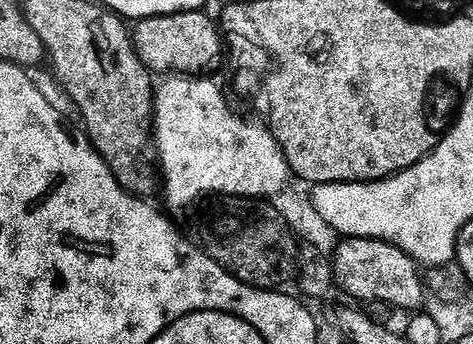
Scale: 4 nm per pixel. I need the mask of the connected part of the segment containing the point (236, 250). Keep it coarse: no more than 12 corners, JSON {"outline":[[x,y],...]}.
{"outline":[[211,195],[201,243],[250,288],[297,277],[300,240],[262,198]]}

